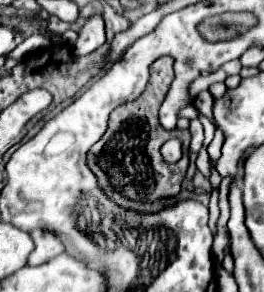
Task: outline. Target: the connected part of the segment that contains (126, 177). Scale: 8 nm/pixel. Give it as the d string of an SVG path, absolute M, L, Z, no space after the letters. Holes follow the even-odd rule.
M160 57L152 63L150 79L146 83L146 89L138 99L134 99L128 105L120 105L120 113L112 113L112 121L108 121L108 131L96 145L92 145L90 153L96 153L100 157L102 169L112 175L114 187L124 191L132 199L160 199L170 197L180 191L182 179L186 175L186 167L189 165L189 145L191 135L188 129L184 131L164 131L158 125L158 107L164 99L168 85L174 79L172 71L174 59L172 57ZM178 137L182 141L182 159L178 163L166 163L160 155L160 147L172 139Z

